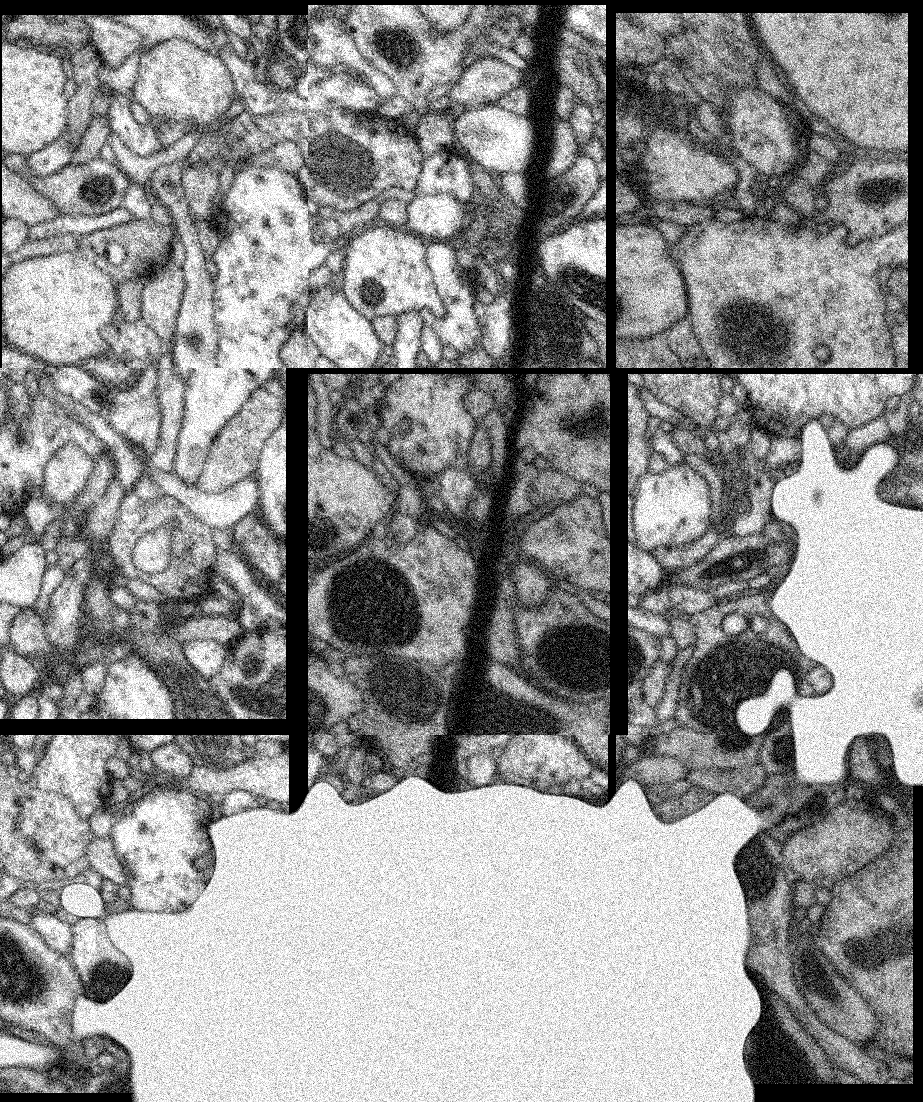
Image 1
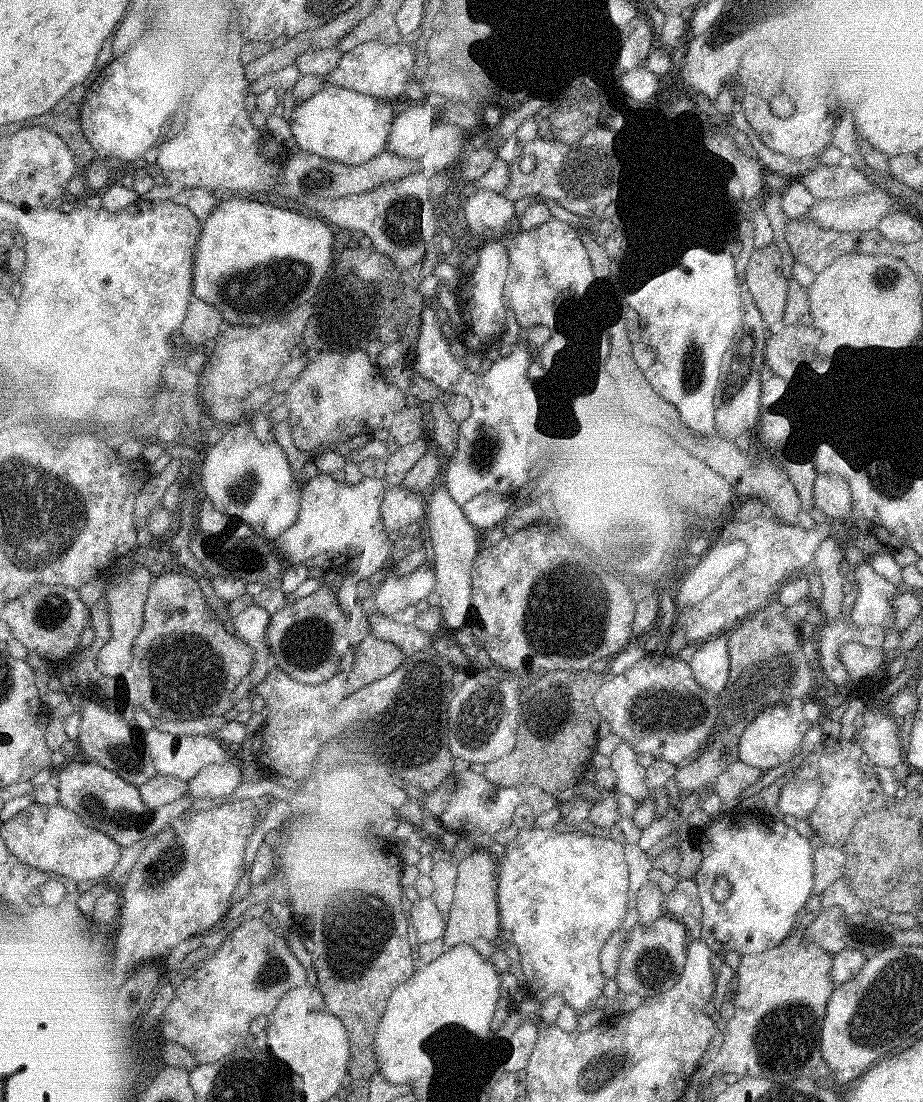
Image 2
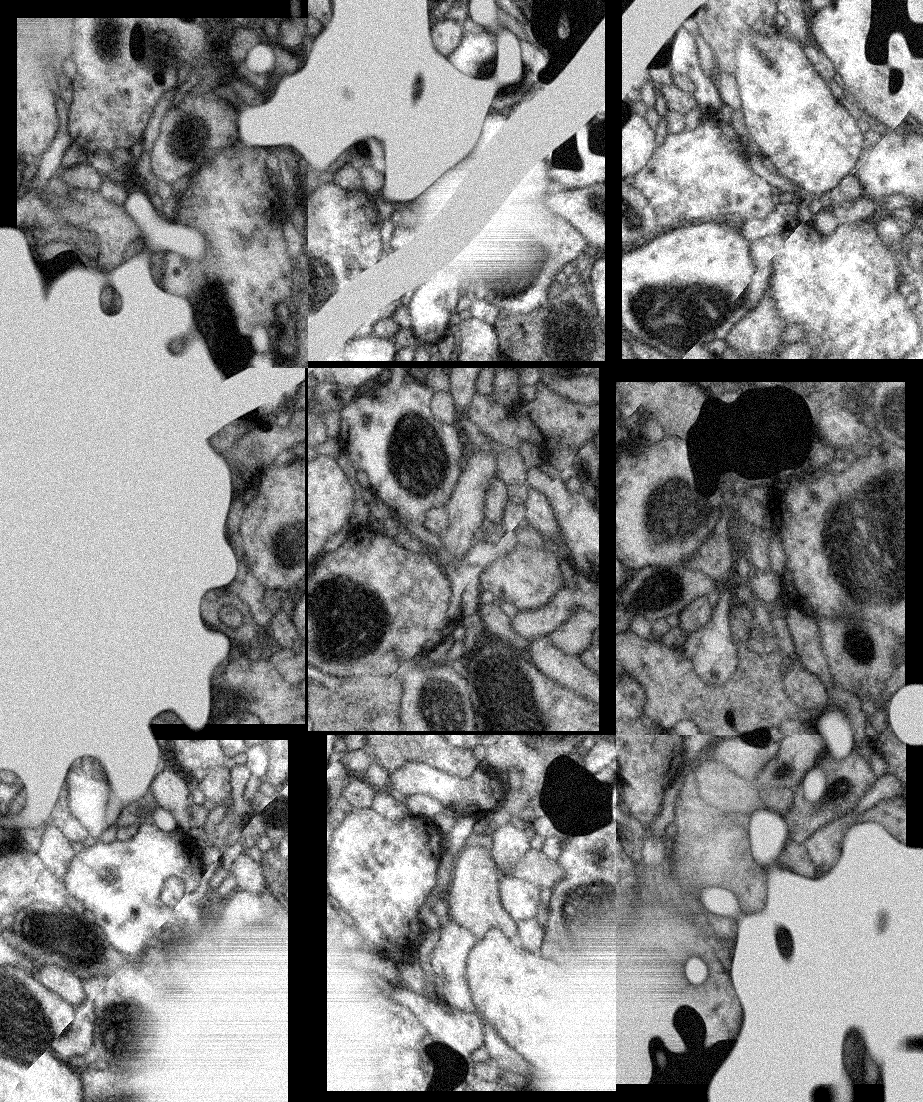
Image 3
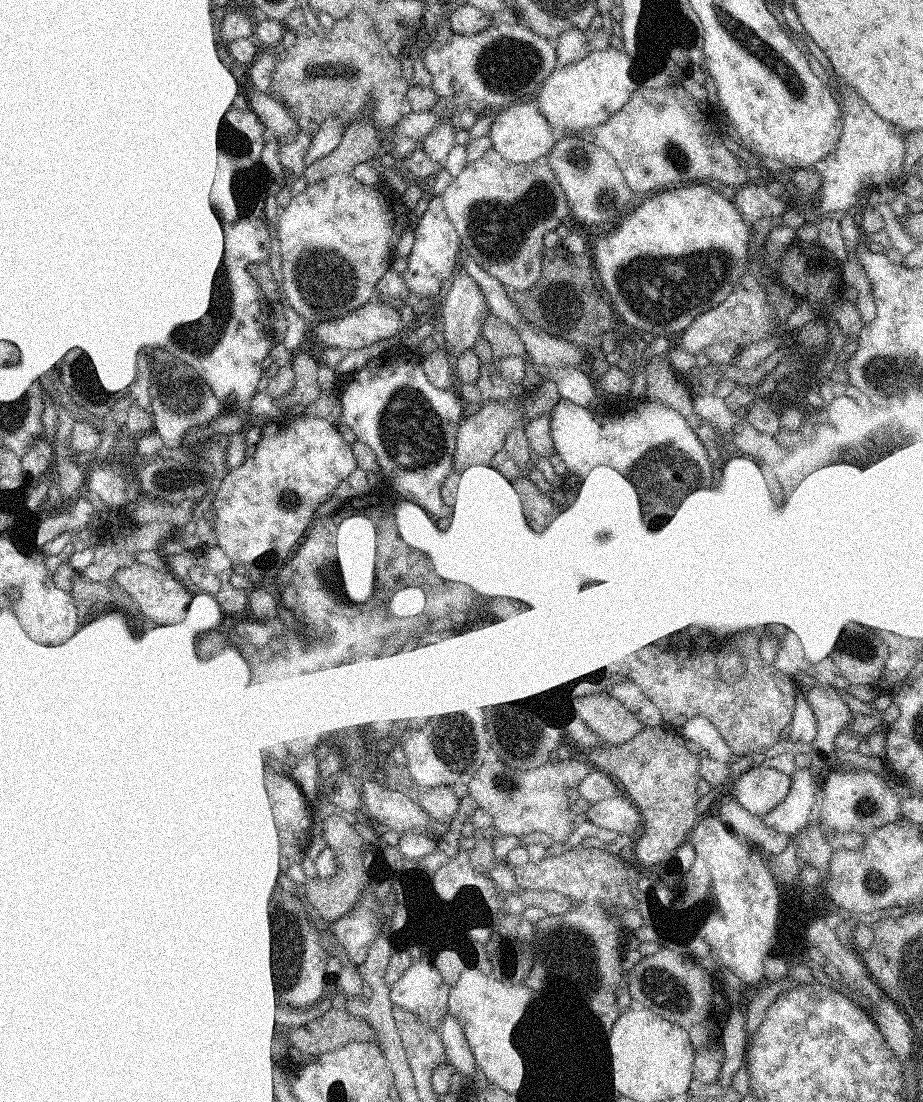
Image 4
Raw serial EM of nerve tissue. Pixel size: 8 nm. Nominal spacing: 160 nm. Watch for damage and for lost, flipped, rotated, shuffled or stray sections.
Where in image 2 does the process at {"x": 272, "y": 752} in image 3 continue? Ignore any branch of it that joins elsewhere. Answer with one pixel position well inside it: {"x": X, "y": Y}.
{"x": 630, "y": 780}

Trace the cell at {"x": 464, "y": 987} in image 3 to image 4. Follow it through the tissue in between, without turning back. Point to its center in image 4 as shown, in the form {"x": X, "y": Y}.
{"x": 422, "y": 989}

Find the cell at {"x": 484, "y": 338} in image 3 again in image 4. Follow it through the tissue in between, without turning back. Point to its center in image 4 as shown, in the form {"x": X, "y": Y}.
{"x": 466, "y": 309}

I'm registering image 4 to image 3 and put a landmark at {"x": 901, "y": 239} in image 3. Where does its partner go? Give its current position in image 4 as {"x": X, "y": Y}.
{"x": 862, "y": 231}

